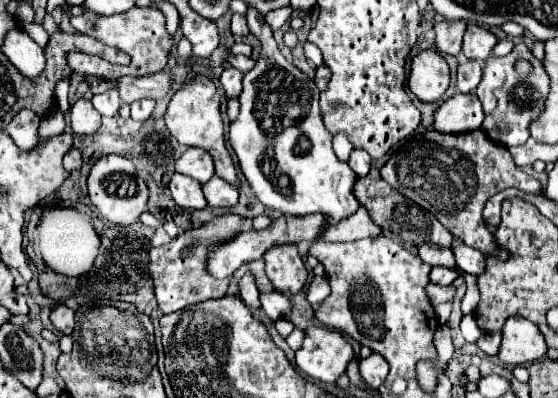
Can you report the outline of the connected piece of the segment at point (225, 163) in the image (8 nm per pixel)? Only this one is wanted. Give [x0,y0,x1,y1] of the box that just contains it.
[164,76,240,186]

